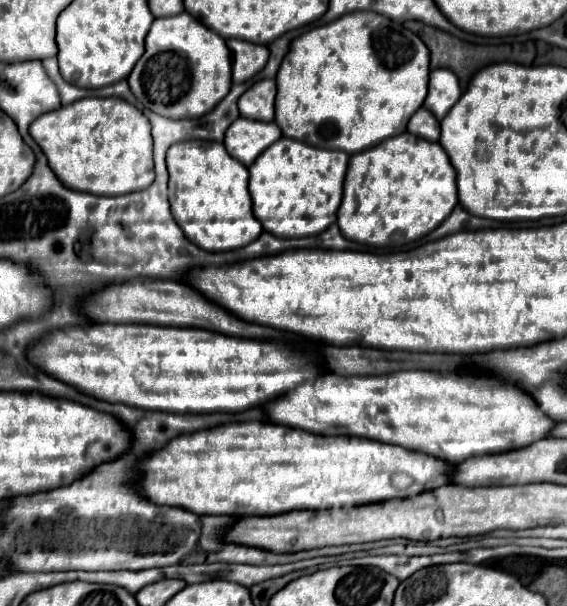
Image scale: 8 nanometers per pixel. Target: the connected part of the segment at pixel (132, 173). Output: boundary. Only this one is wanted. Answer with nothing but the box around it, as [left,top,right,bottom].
[29,97,153,195]

